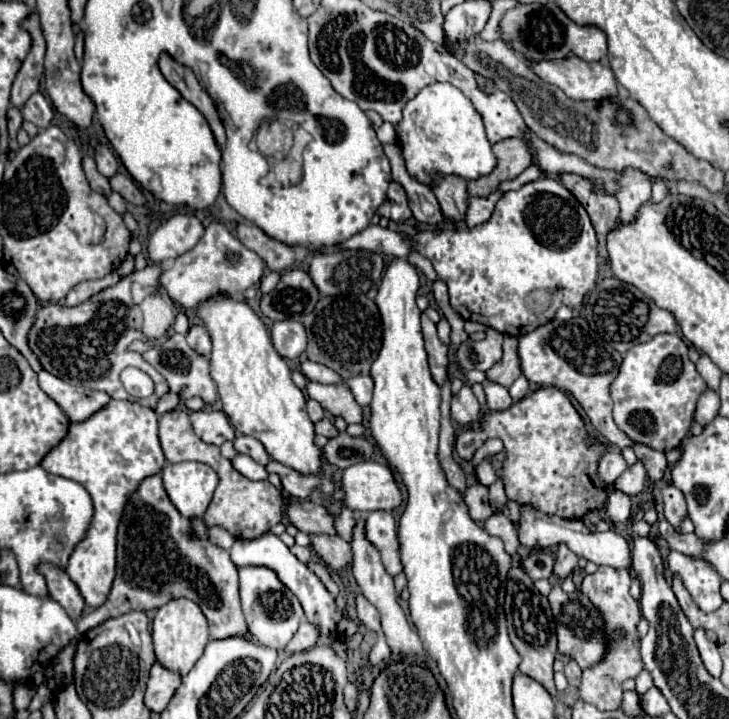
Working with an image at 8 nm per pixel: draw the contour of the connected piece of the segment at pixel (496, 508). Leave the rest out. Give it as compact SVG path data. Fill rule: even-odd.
M496 482L496 484L492 484L490 486L490 508L492 508L492 512L494 514L500 514L502 510L504 510L504 506L506 506L506 494L504 494L504 490L502 490L502 484L500 482Z

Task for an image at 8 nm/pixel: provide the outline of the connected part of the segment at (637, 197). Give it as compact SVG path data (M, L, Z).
M626 168L626 170L622 170L618 182L620 182L620 190L616 194L616 198L620 202L618 222L620 224L634 222L640 206L644 206L644 202L648 202L652 196L650 178L648 178L648 174L644 174L638 168Z

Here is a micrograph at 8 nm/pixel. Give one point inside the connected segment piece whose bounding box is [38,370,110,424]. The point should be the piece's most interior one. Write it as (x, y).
(78, 404)

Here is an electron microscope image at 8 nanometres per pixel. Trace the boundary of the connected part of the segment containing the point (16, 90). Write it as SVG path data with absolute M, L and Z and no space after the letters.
M32 12L26 20L24 20L24 28L30 32L32 36L32 48L28 52L28 56L24 58L16 80L12 84L12 106L22 108L24 102L38 92L38 80L44 72L44 52L46 52L46 42L40 30L40 22L38 22L38 14Z

